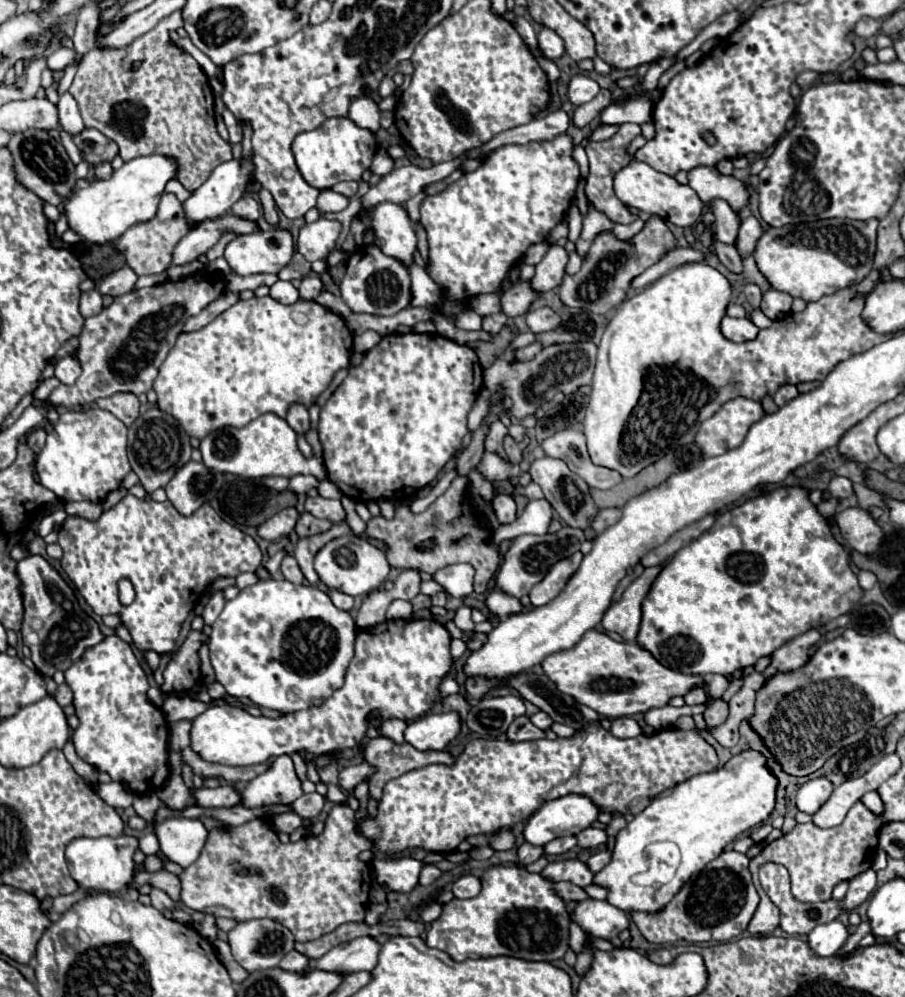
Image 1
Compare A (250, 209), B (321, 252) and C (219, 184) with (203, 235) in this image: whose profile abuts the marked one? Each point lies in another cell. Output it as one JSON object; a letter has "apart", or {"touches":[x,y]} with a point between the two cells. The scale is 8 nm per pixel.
{"A":{"touches":[244,218]},"B":"apart","C":{"touches":[212,218]}}

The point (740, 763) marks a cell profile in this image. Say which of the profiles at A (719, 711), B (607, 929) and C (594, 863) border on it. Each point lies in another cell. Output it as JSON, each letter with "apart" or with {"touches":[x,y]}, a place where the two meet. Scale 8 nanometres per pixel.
{"A":"apart","B":{"touches":[616,906]},"C":{"touches":[606,864]}}

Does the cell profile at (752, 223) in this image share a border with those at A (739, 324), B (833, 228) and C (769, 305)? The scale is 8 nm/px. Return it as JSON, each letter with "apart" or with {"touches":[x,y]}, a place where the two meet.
{"A":"apart","B":{"touches":[756,242]},"C":"apart"}

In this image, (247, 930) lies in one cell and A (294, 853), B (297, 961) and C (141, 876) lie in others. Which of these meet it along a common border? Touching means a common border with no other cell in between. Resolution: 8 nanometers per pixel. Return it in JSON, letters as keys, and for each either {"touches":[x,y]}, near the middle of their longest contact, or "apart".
{"A":{"touches":[276,921]},"B":{"touches":[284,956]},"C":"apart"}

